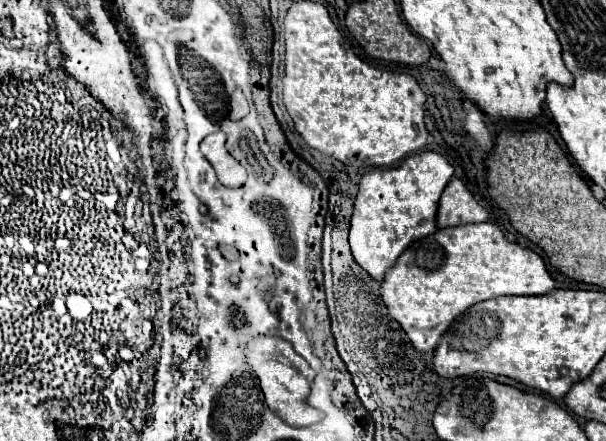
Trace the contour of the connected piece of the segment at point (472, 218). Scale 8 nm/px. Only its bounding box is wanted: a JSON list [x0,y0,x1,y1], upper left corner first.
[437,178,489,228]

